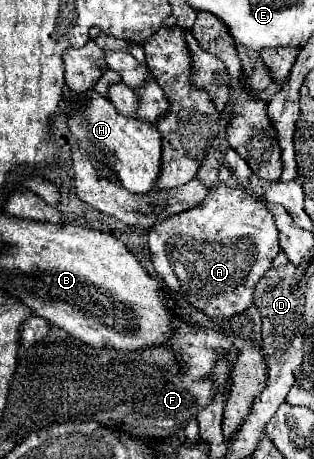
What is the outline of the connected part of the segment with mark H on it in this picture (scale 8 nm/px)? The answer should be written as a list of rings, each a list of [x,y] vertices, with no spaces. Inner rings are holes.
[[[94,90],[88,92],[88,102],[92,104],[84,106],[82,112],[76,112],[74,104],[70,110],[70,132],[80,140],[80,148],[84,148],[92,160],[100,160],[106,152],[116,154],[118,162],[114,164],[114,174],[118,176],[120,184],[134,194],[150,192],[158,180],[158,170],[162,170],[162,136],[158,134],[158,128],[150,122],[118,114],[114,104]]]

